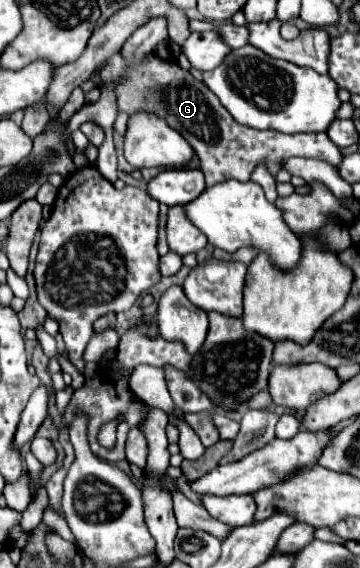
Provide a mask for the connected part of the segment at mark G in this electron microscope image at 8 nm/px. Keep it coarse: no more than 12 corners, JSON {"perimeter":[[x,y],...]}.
{"perimeter":[[151,52],[97,74],[119,112],[151,112],[193,146],[207,188],[295,154],[335,166],[325,132],[241,126],[201,80]]}

